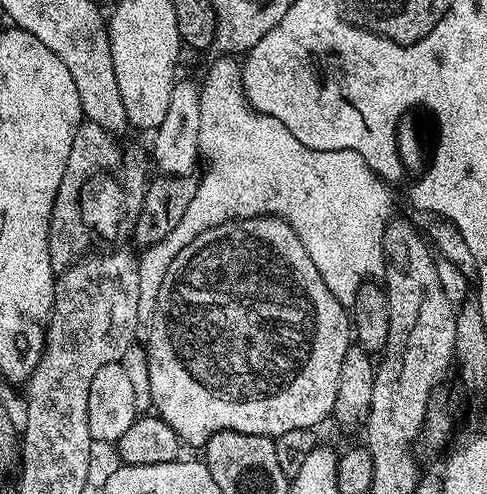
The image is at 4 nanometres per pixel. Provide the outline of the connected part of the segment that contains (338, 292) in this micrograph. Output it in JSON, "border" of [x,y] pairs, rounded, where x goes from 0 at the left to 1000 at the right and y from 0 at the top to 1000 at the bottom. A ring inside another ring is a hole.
{"border":[[[456,107],[431,128],[423,154],[411,160],[411,285],[407,302],[413,320],[423,326],[423,348],[405,364],[402,395],[388,409],[361,464],[345,472],[333,488],[298,502],[281,518],[287,553],[285,599],[279,607],[283,628],[281,684],[306,688],[308,660],[320,634],[320,617],[329,609],[329,585],[337,577],[337,561],[345,536],[411,472],[478,443],[522,443],[530,435],[559,435],[579,443],[616,480],[624,504],[632,504],[632,520],[641,520],[641,536],[649,536],[649,553],[674,577],[674,593],[690,601],[704,621],[725,623],[745,579],[762,569],[776,569],[793,555],[793,514],[789,512],[789,472],[799,460],[809,427],[809,403],[801,397],[803,381],[793,364],[780,360],[766,342],[729,306],[651,306],[624,294],[591,261],[591,253],[567,245],[567,237],[534,229],[515,217],[497,178],[497,138],[478,109]],[[530,395],[579,395],[579,411],[530,411]]]}

